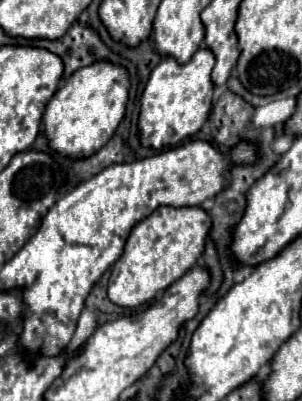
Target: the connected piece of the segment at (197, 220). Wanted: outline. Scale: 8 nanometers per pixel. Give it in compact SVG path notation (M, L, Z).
M160 207L148 219L140 221L132 229L122 257L112 265L108 299L120 307L134 309L158 297L202 255L210 225L210 215L202 207Z

